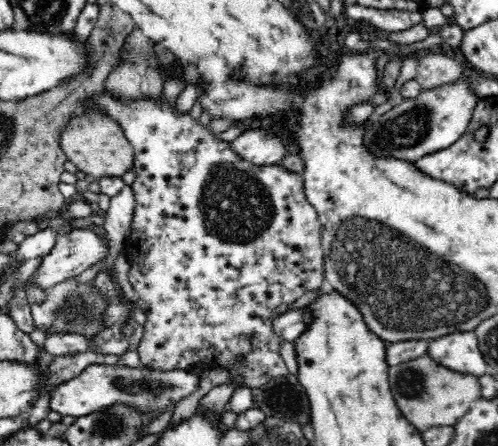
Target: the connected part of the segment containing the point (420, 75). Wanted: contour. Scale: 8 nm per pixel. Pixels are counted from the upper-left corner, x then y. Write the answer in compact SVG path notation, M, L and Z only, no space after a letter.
M429 53L420 58L416 67L416 81L422 89L431 90L451 82L457 82L464 67L445 53Z

